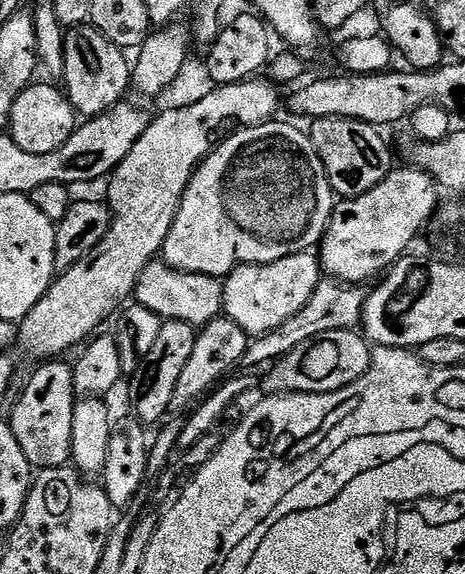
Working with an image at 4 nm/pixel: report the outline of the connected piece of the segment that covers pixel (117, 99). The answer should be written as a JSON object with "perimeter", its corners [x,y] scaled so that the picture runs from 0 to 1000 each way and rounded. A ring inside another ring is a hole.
{"perimeter":[[[200,45],[153,49],[142,56],[138,159],[170,204],[215,202],[273,172],[284,153],[284,111],[277,103],[271,106],[271,98],[265,85],[232,73]]]}

